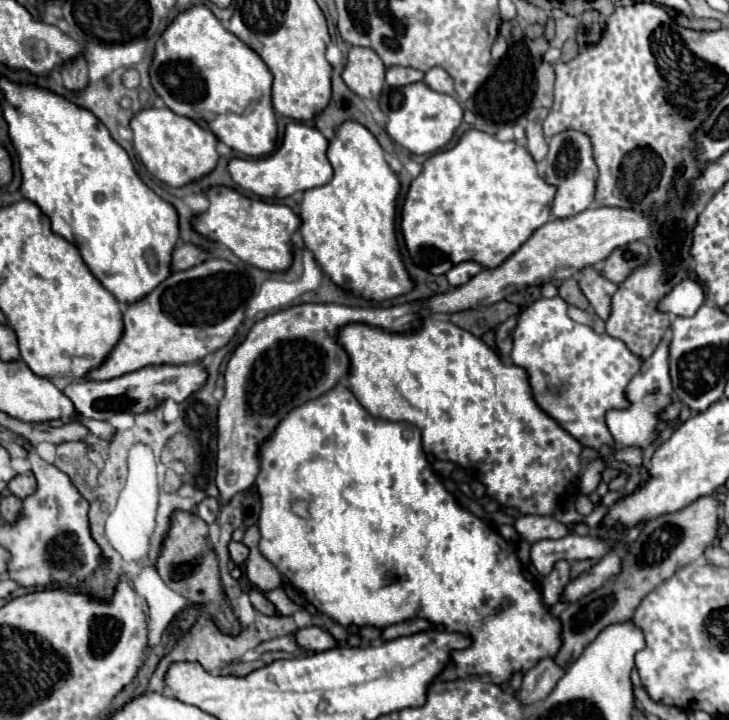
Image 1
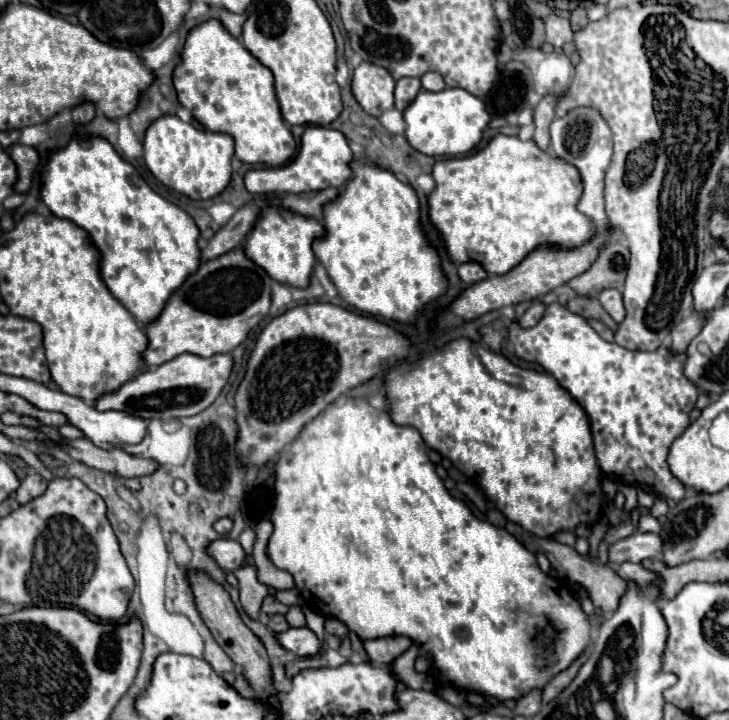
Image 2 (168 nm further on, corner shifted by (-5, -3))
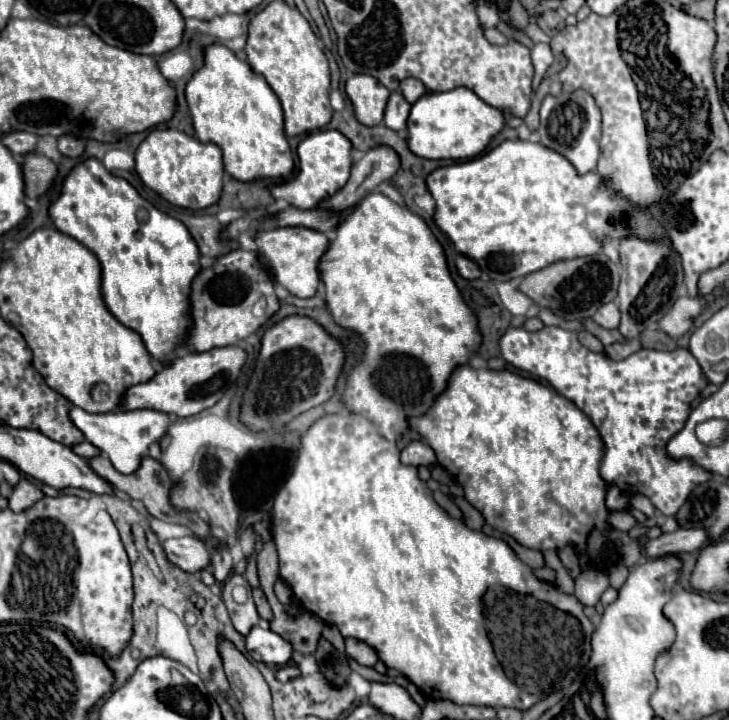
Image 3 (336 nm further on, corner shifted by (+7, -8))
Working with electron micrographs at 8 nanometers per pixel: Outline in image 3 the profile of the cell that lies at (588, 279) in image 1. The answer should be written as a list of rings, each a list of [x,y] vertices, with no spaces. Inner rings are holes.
[[[604,303],[592,317],[600,327],[604,329],[616,329],[620,323],[620,311],[616,303]]]

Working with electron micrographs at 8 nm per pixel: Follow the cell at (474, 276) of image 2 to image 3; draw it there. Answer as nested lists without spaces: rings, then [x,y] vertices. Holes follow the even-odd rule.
[[[464,255],[456,257],[456,269],[458,269],[458,275],[464,277],[464,279],[478,279],[480,277],[478,265],[472,259],[464,257]]]

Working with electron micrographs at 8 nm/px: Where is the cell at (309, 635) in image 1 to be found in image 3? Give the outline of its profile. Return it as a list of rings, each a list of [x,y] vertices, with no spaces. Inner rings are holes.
[[[252,627],[252,631],[246,635],[246,649],[254,661],[268,665],[286,665],[294,653],[292,643],[282,639],[278,633],[260,627]]]

